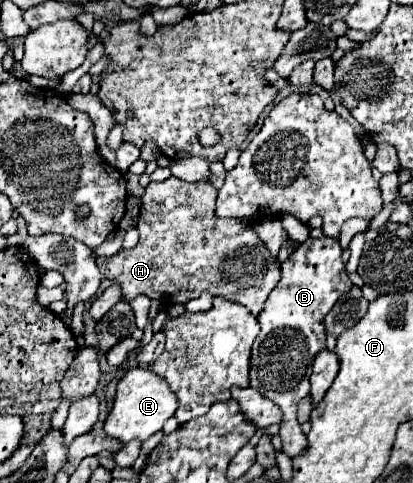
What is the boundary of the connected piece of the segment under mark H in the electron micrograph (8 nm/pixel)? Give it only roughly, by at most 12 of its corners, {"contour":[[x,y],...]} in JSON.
{"contour":[[150,181],[138,245],[104,271],[124,299],[208,291],[262,311],[280,265],[214,215],[210,181]]}

